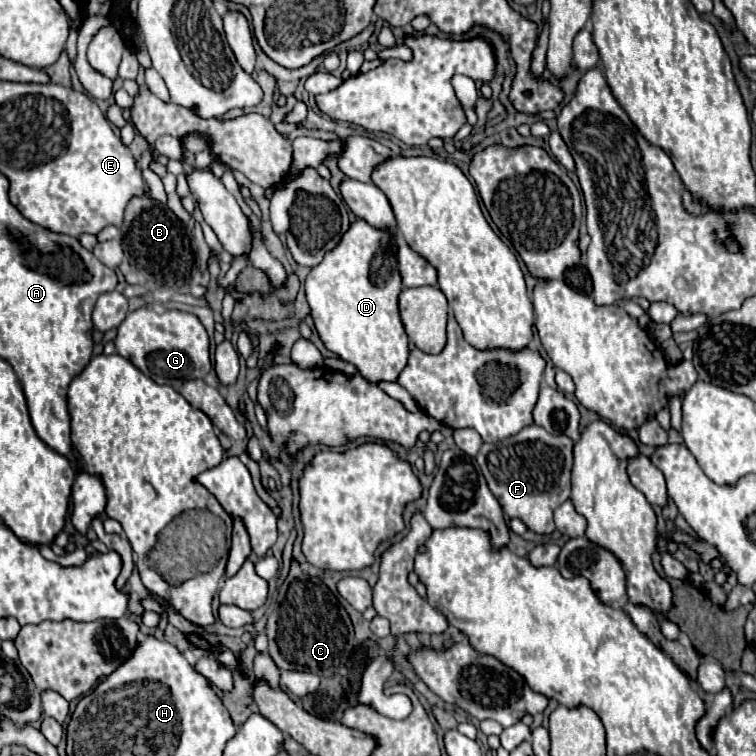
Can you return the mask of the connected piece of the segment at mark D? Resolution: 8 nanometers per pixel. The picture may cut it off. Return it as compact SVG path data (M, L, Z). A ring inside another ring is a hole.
M359 219L351 223L351 229L343 235L341 243L333 251L329 251L317 267L311 269L305 281L311 317L323 345L331 353L339 355L343 361L353 363L359 375L375 385L381 381L397 381L409 357L409 339L405 335L397 309L397 297L401 293L401 277L397 269L393 239L395 239L393 235L379 231Z

